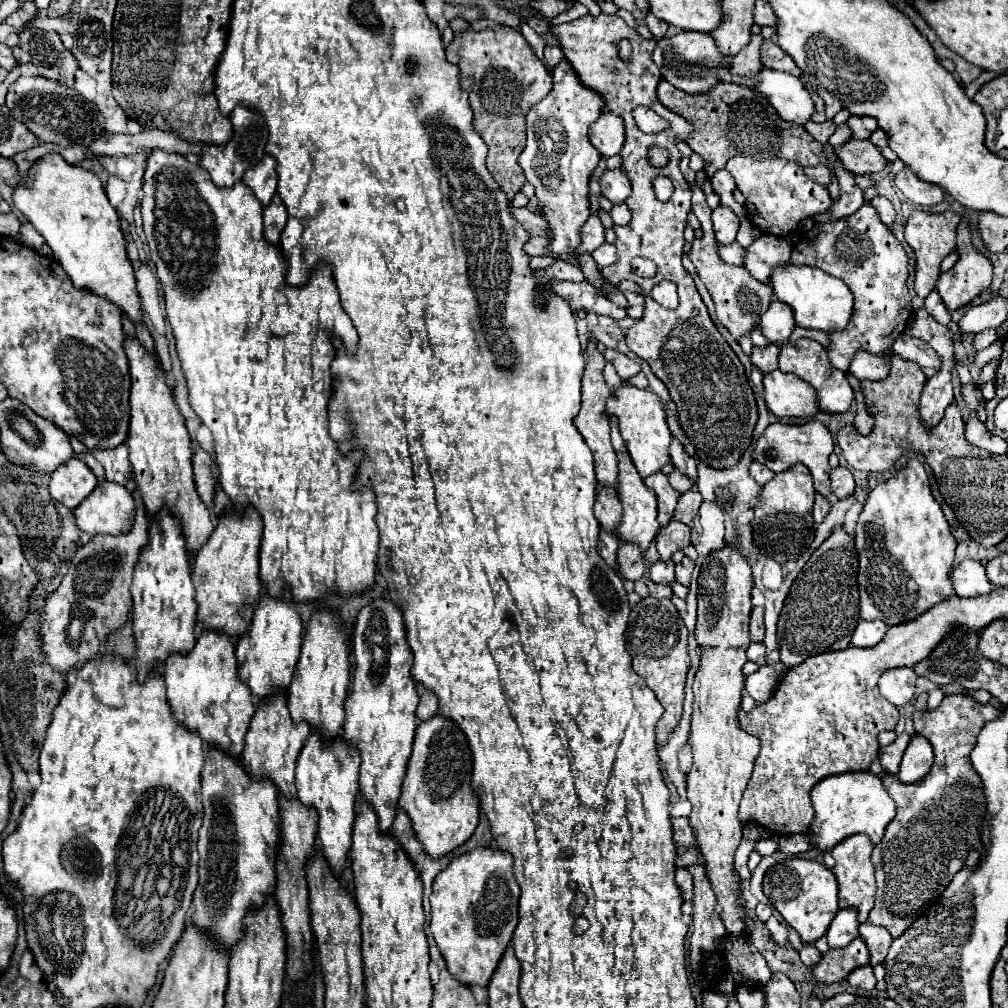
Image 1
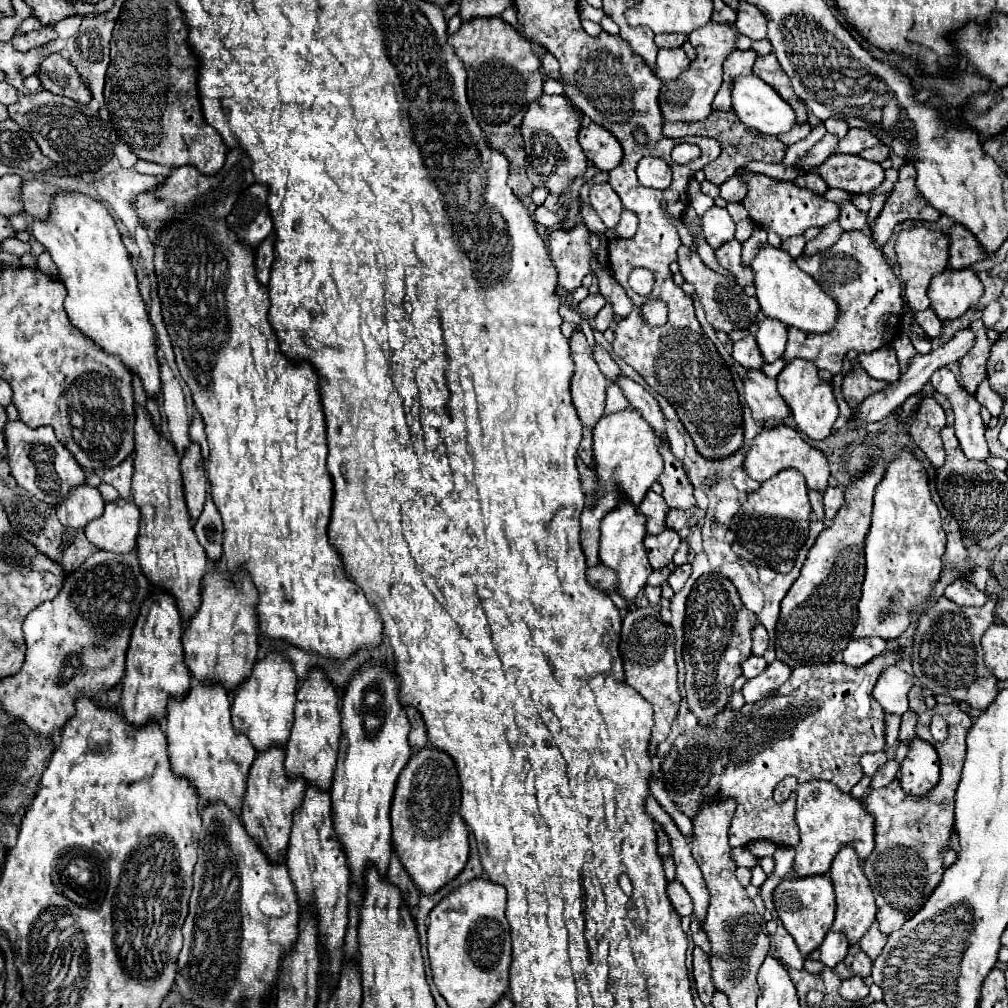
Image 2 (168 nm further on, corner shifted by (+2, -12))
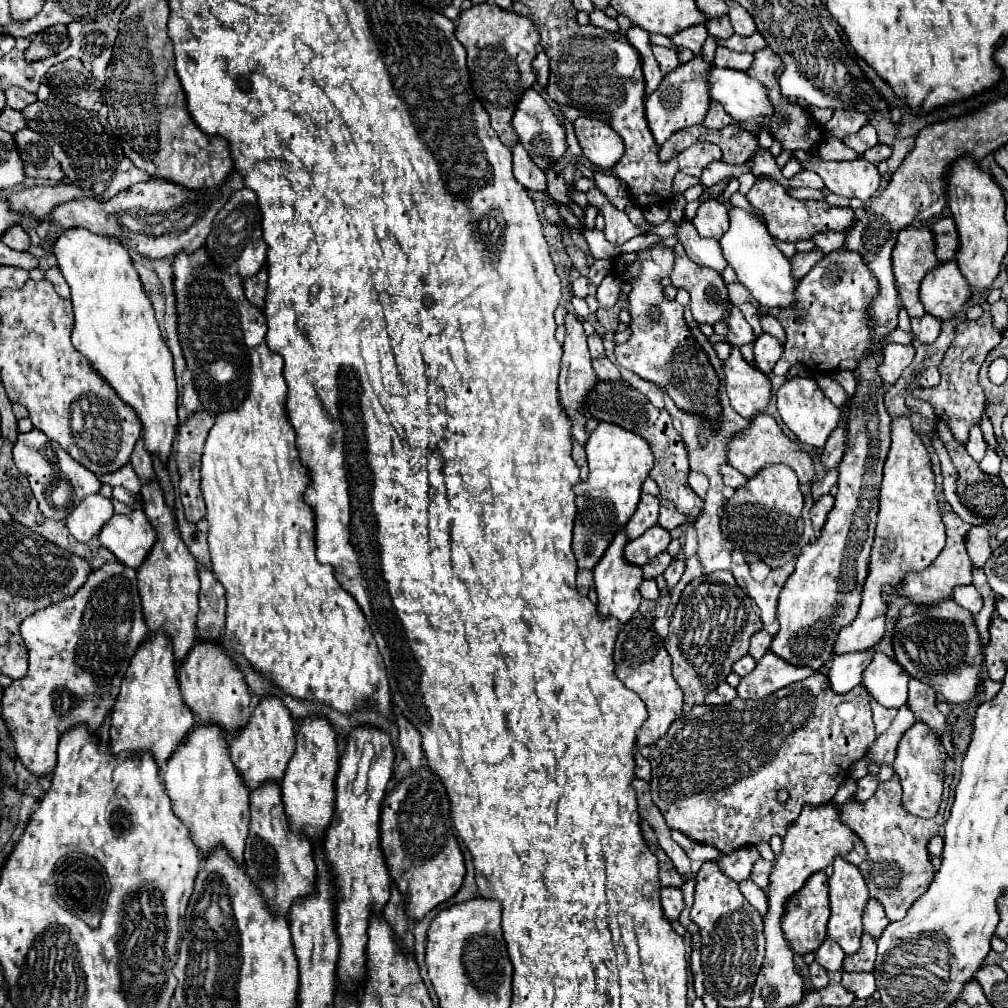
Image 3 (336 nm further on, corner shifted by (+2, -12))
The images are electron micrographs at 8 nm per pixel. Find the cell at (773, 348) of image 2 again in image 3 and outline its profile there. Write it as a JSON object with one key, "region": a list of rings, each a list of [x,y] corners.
{"region":[[[761,334],[755,344],[753,344],[753,356],[755,356],[755,368],[761,370],[763,374],[771,374],[775,362],[781,358],[783,346],[779,344],[777,338],[769,334]]]}

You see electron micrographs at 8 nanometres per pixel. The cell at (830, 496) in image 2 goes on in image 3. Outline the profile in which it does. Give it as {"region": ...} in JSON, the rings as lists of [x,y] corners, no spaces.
{"region":[[[827,494],[827,496],[821,496],[813,508],[811,508],[811,524],[813,524],[813,530],[819,532],[827,520],[827,512],[833,508],[833,496]]]}

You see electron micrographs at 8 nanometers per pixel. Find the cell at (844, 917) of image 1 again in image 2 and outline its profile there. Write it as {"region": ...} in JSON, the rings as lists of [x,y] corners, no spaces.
{"region":[[[829,932],[819,948],[821,952],[821,962],[827,966],[827,968],[833,968],[835,964],[839,964],[843,960],[843,956],[847,954],[849,950],[849,942],[845,940],[845,934],[841,932]]]}

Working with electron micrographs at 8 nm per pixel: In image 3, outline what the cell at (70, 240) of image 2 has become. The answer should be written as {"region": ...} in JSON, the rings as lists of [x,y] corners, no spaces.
{"region":[[[69,228],[61,234],[61,238],[53,246],[55,256],[59,260],[59,270],[63,272],[69,288],[71,288],[71,302],[75,312],[75,328],[73,328],[73,346],[77,352],[81,352],[89,366],[103,376],[107,384],[111,384],[117,392],[117,396],[135,410],[137,418],[143,424],[143,444],[149,454],[159,456],[161,462],[167,462],[173,436],[177,432],[177,384],[175,384],[175,372],[173,372],[173,356],[161,336],[155,310],[151,306],[151,300],[147,298],[139,274],[133,268],[133,262],[127,254],[127,250],[115,240],[97,236],[85,228]]]}

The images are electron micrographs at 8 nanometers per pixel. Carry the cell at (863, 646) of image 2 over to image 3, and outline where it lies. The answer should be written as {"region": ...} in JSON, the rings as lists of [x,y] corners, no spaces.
{"region":[[[863,650],[863,652],[849,652],[843,656],[835,656],[831,660],[831,670],[829,670],[829,684],[833,692],[845,694],[851,688],[861,684],[861,674],[865,666],[869,664],[869,656],[873,652]]]}

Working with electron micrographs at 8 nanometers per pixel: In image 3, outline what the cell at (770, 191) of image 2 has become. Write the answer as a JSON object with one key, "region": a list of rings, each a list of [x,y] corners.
{"region":[[[773,178],[755,180],[753,188],[747,192],[747,200],[757,212],[763,214],[769,234],[777,240],[783,240],[783,242],[811,240],[813,234],[825,232],[825,230],[843,232],[853,224],[853,218],[855,218],[855,210],[849,206],[837,208],[837,206],[829,206],[825,200],[795,200]]]}

